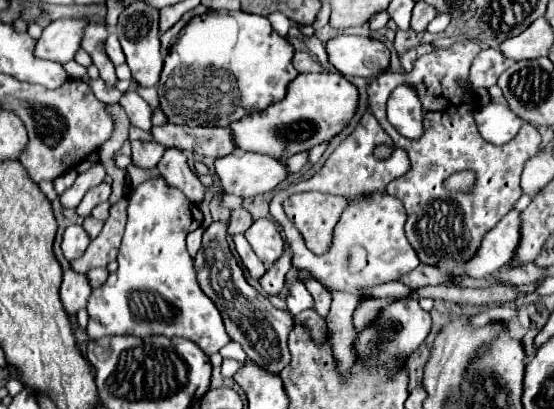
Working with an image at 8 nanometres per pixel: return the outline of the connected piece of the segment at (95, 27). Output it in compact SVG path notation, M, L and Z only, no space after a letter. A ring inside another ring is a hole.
M90 23L88 29L84 31L84 41L82 41L82 49L90 53L94 65L100 69L100 77L106 81L106 85L114 87L116 83L116 73L114 73L114 65L110 61L110 57L104 51L104 43L108 37L108 29L104 23Z

